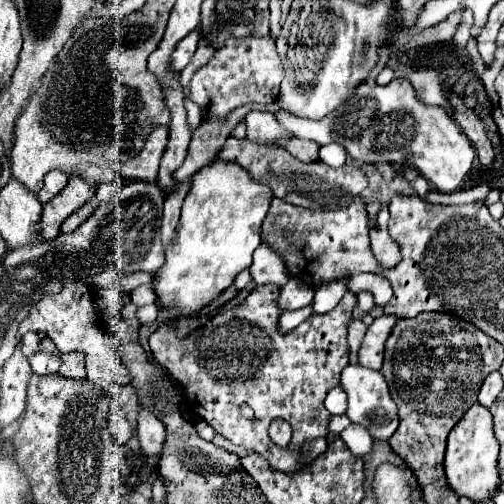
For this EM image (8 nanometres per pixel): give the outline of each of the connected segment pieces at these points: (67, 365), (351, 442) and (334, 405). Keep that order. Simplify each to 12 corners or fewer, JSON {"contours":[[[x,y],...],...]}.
{"contours":[[[61,353],[57,373],[69,379],[85,379],[85,355]],[[359,425],[341,431],[349,451],[363,457],[371,449],[371,435]],[[341,387],[327,393],[325,409],[331,415],[343,415],[347,395]]]}

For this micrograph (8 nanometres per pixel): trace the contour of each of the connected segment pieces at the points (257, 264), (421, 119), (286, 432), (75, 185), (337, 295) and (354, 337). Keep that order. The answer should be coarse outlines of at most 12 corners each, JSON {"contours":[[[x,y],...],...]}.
{"contours":[[[261,243],[249,267],[257,285],[283,285],[291,277],[283,257]],[[361,83],[319,121],[297,137],[365,163],[407,163],[457,191],[475,149],[411,83]],[[277,419],[268,429],[272,442],[281,448],[289,444],[293,429]],[[71,175],[65,189],[43,205],[43,239],[95,197],[97,187]],[[347,279],[319,287],[313,313],[331,311],[347,291]],[[351,321],[347,341],[351,347],[349,361],[357,363],[355,355],[367,325],[363,321]]]}

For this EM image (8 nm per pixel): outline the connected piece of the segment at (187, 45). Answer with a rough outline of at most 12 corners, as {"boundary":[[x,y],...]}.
{"boundary":[[193,31],[177,43],[173,67],[183,69],[191,61],[199,33]]}

